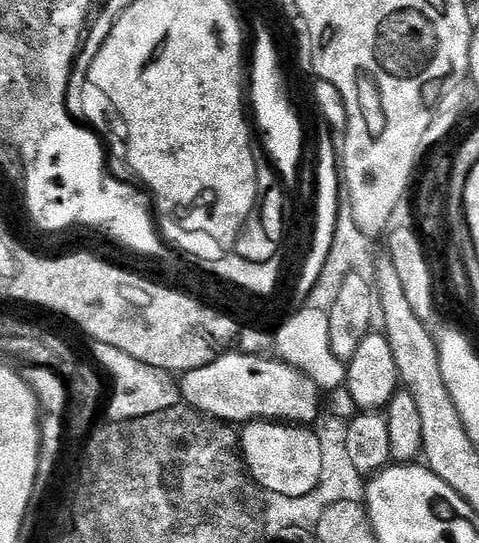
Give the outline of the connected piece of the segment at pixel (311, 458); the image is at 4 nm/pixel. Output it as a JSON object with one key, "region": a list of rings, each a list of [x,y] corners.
{"region":[[[249,422],[241,429],[241,453],[249,474],[267,493],[288,497],[302,497],[312,493],[322,473],[324,453],[319,435],[306,426],[279,423],[280,458],[268,458],[268,428],[274,425],[274,422]]]}

